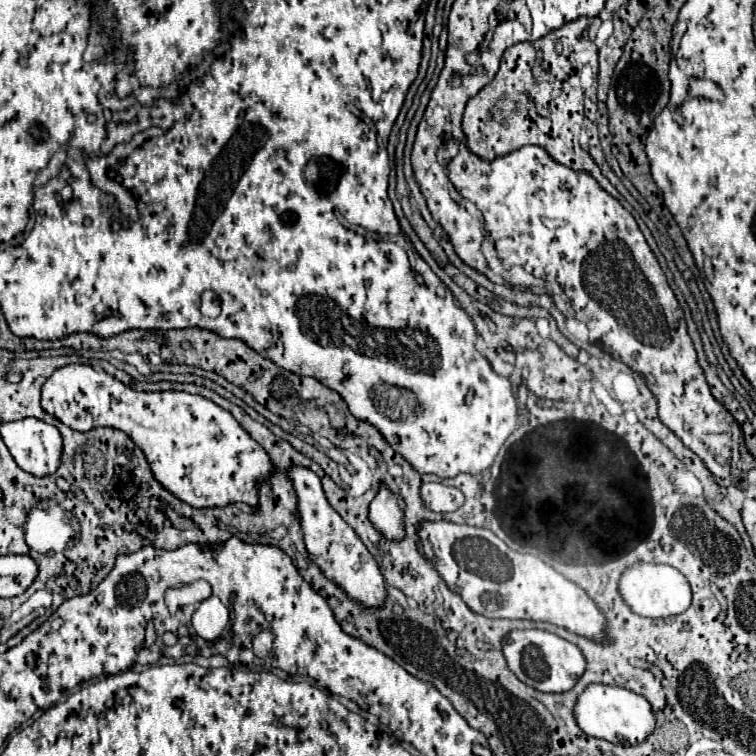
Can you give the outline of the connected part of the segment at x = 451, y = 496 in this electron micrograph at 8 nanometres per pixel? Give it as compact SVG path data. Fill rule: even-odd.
M437 482L423 484L421 496L429 510L441 512L441 514L453 512L465 502L465 496L461 490L457 490L455 486L445 486L445 484L437 484Z

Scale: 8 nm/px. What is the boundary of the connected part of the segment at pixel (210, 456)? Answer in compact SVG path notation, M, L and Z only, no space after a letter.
M69 364L55 370L43 384L41 406L65 426L79 432L99 426L111 426L127 432L145 452L151 470L163 488L193 508L219 506L219 502L225 502L227 496L235 496L235 480L263 480L273 470L267 452L239 426L239 422L227 410L203 396L187 392L137 392L103 370L95 370L85 364Z

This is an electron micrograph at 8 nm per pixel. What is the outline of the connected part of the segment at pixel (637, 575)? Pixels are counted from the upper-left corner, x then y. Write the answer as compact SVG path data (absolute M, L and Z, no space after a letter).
M639 562L629 566L623 576L619 576L619 596L623 602L639 616L647 618L667 618L685 612L691 606L691 588L687 578L673 566Z

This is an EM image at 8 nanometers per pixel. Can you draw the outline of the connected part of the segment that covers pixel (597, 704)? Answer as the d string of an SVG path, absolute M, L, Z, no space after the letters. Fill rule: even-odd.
M589 684L579 694L575 702L575 722L587 736L615 744L625 742L631 746L643 742L655 730L655 714L643 696L627 688L607 686L607 684Z

